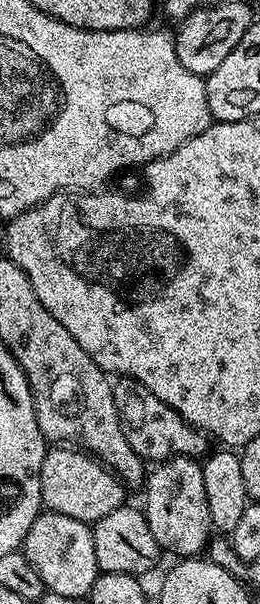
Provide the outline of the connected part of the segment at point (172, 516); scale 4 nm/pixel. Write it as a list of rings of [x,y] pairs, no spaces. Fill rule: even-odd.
[[[171,456],[167,461],[159,462],[156,469],[147,474],[146,484],[143,486],[144,518],[150,523],[150,531],[154,531],[154,539],[160,544],[165,554],[173,553],[176,559],[196,559],[208,545],[208,540],[214,537],[210,507],[206,504],[206,487],[202,484],[202,465],[199,460],[191,457]]]

